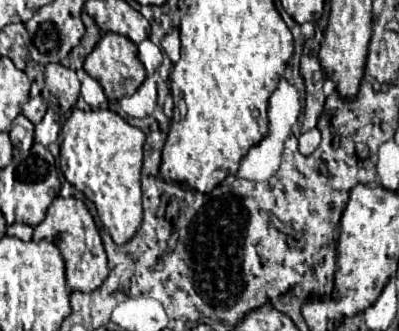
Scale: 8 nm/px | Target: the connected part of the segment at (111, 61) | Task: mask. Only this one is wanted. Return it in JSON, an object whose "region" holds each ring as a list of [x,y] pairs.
{"region":[[[105,33],[101,37],[99,45],[95,45],[95,49],[87,55],[83,69],[101,83],[109,101],[119,101],[121,97],[133,95],[147,77],[143,63],[137,59],[137,45],[131,39],[117,33]]]}

